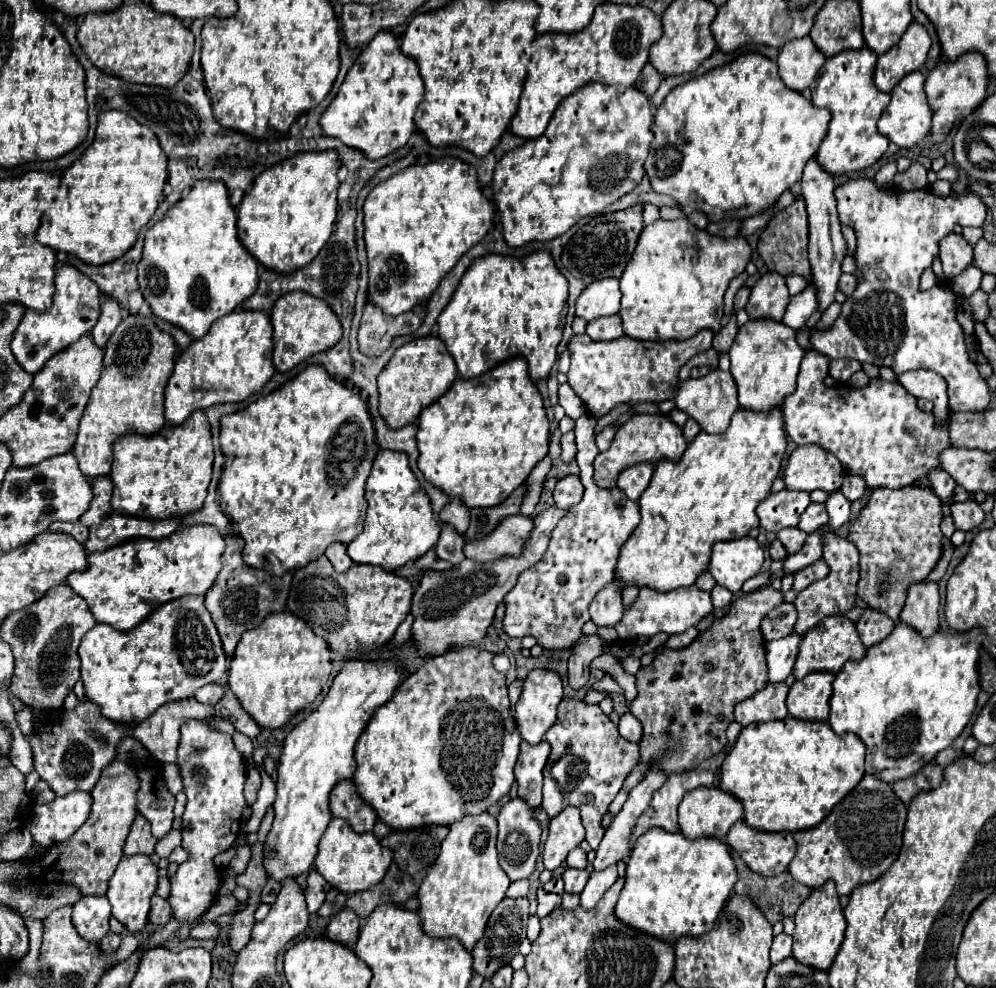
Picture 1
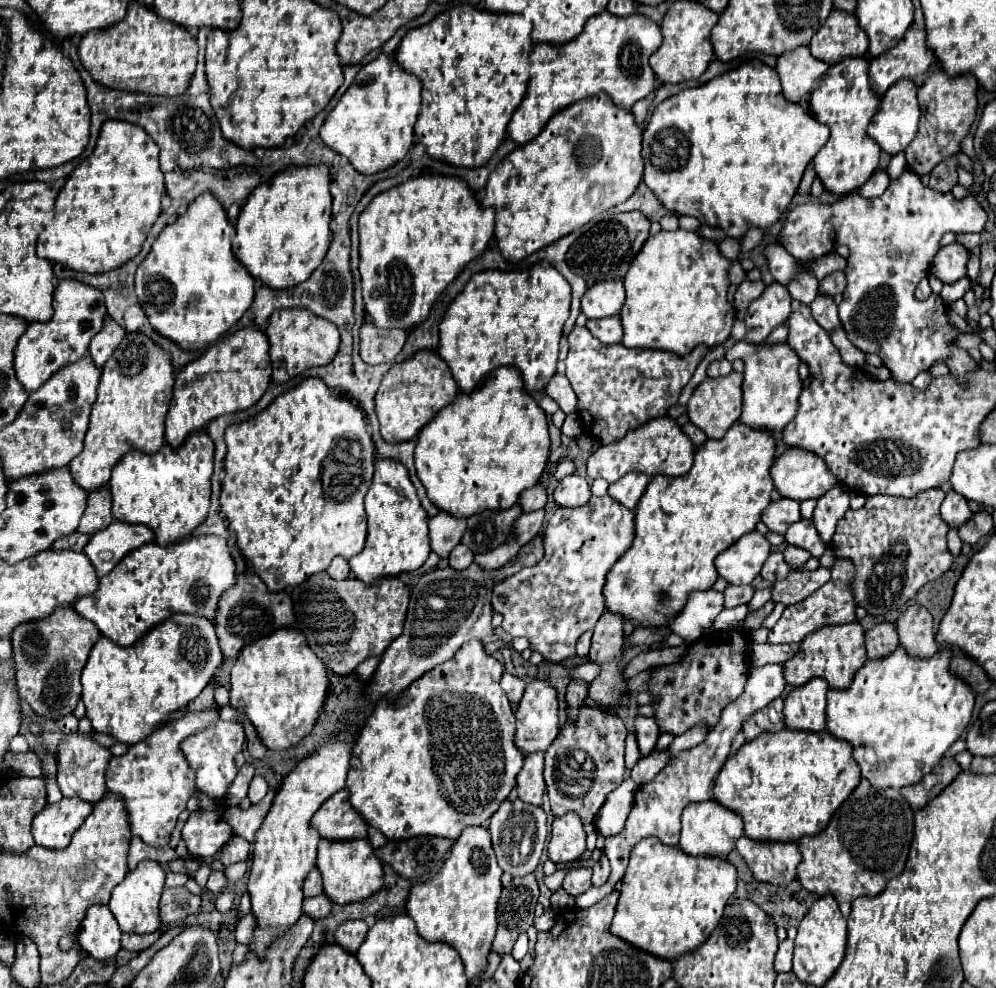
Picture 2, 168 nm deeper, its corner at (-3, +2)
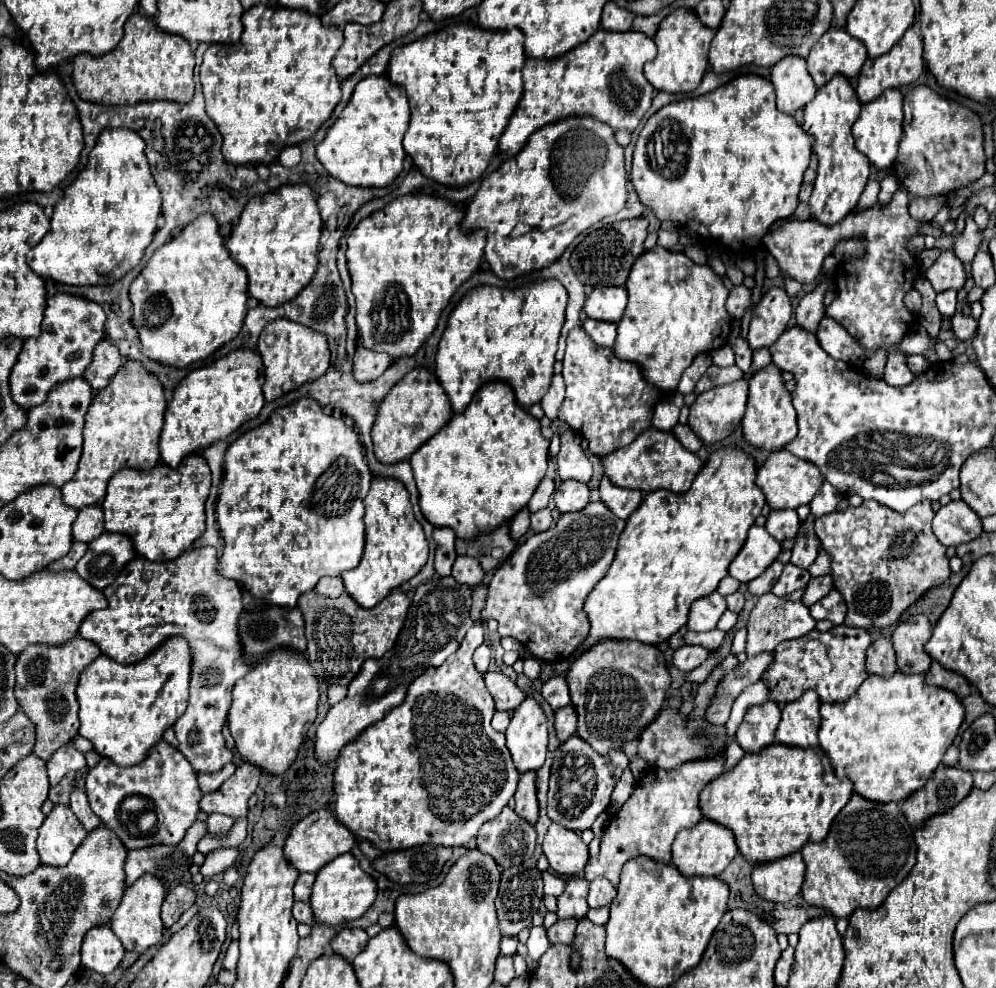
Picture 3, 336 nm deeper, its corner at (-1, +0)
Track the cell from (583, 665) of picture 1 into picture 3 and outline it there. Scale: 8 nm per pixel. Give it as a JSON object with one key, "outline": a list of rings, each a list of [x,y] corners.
{"outline":[[[571,703],[555,711],[555,729],[561,743],[567,741],[577,731],[577,711]]]}

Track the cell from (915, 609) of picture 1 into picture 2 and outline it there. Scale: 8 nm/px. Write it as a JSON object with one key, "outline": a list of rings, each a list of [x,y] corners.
{"outline":[[[911,605],[897,619],[899,645],[915,659],[929,659],[939,651],[933,633],[933,617],[925,607]]]}

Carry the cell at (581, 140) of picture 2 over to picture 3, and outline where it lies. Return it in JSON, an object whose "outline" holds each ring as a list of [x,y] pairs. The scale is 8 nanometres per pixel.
{"outline":[[[567,117],[553,125],[545,125],[545,129],[537,129],[521,153],[503,161],[497,171],[483,179],[461,225],[463,229],[487,231],[485,259],[491,271],[501,279],[513,279],[557,261],[579,233],[607,215],[619,213],[627,205],[627,197],[629,179],[625,171],[625,149],[615,141],[615,131],[595,117]]]}

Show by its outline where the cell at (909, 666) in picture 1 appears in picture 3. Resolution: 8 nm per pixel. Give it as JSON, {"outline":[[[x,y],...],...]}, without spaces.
{"outline":[[[895,671],[891,677],[867,675],[859,691],[849,701],[823,703],[819,745],[831,759],[837,777],[849,777],[853,789],[871,801],[901,801],[909,793],[921,789],[931,777],[933,769],[941,763],[945,751],[951,747],[963,723],[965,707],[955,693],[937,689],[925,683],[925,675],[905,675]]]}

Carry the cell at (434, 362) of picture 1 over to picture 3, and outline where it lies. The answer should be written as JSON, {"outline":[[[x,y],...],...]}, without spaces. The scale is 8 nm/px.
{"outline":[[[425,367],[411,369],[399,383],[395,383],[379,405],[375,425],[373,425],[373,445],[375,457],[381,463],[397,463],[409,459],[429,437],[433,437],[453,415],[451,401],[445,389],[437,381],[435,373]]]}

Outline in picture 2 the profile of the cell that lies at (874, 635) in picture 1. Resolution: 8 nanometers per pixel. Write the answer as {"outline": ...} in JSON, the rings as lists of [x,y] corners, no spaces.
{"outline":[[[893,623],[875,625],[871,631],[865,633],[865,641],[867,641],[867,657],[869,659],[883,659],[883,657],[891,655],[899,645],[897,629]]]}

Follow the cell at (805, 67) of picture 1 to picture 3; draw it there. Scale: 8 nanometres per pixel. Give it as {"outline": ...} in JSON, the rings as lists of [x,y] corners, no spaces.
{"outline":[[[789,55],[771,67],[771,83],[777,91],[777,109],[793,115],[817,93],[817,85],[805,67],[805,59]]]}

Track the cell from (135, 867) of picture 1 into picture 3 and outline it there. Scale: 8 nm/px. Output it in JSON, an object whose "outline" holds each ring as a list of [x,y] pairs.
{"outline":[[[145,873],[131,887],[125,889],[125,895],[123,895],[119,907],[115,909],[109,925],[127,951],[143,953],[151,945],[159,943],[161,933],[163,933],[163,923],[161,923],[161,917],[159,917],[163,899],[165,899],[165,885],[159,877],[155,877],[151,873]]]}

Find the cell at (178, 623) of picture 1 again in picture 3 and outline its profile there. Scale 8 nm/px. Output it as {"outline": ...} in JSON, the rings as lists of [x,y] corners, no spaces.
{"outline":[[[169,637],[155,651],[151,651],[145,659],[119,665],[107,655],[99,655],[93,665],[89,665],[77,685],[77,701],[79,701],[79,735],[89,739],[95,745],[95,751],[103,757],[111,757],[117,765],[137,765],[145,759],[147,751],[161,739],[163,731],[171,727],[187,709],[189,697],[189,681],[191,681],[191,663],[193,651],[183,637]]]}

